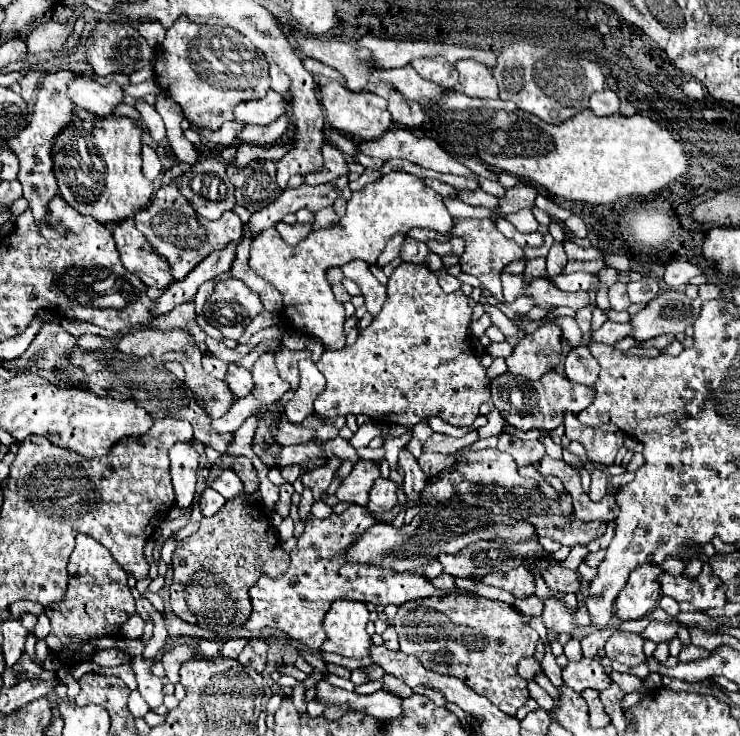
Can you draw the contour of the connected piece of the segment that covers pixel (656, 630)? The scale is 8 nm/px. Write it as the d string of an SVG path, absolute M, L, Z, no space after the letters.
M669 619L669 621L651 621L647 625L647 629L641 631L643 639L649 639L653 643L669 643L671 639L677 637L679 629L683 627L681 621L677 619Z

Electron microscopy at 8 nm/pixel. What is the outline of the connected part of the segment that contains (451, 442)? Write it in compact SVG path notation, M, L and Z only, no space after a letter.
M471 431L469 435L465 435L463 439L455 439L449 435L441 435L441 433L433 433L427 443L423 445L423 451L431 451L431 453L443 453L443 455L453 455L469 445L473 445L479 439L477 431Z

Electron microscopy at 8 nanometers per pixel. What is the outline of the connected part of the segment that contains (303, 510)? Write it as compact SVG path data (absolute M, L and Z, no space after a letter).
M304 488L301 499L299 504L299 515L301 515L301 521L305 521L305 519L307 519L307 513L310 512L310 507L312 507L312 503L314 502L310 488Z

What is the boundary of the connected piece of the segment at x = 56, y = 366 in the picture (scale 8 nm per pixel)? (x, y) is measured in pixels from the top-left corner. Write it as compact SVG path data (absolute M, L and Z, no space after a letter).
M45 325L41 333L35 337L35 341L29 345L29 349L15 361L5 361L3 367L9 371L19 371L19 373L35 373L41 379L57 385L57 387L77 387L77 389L87 389L87 379L81 367L75 367L69 363L71 353L77 347L77 339L67 333L61 325Z

